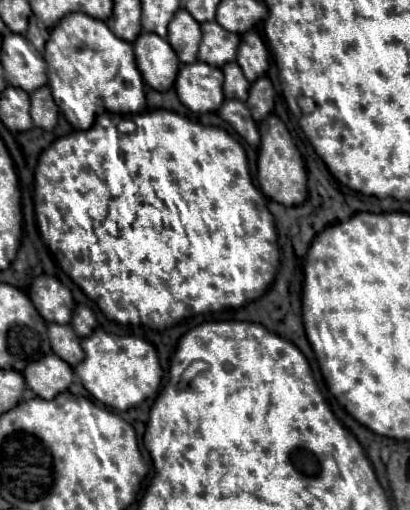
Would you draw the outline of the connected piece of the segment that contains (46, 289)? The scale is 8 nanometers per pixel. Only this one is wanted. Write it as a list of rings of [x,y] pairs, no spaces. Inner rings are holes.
[[[48,274],[38,276],[32,282],[28,296],[46,322],[56,322],[56,324],[70,322],[74,310],[74,298],[72,292],[58,278]]]

